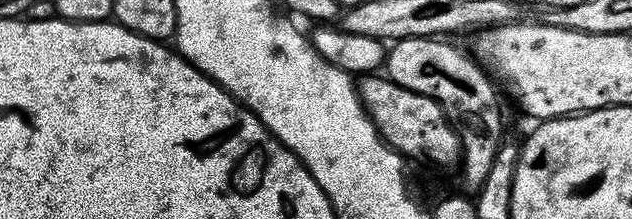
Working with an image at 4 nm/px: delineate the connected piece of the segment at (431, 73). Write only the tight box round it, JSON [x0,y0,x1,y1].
[385,37,501,190]

